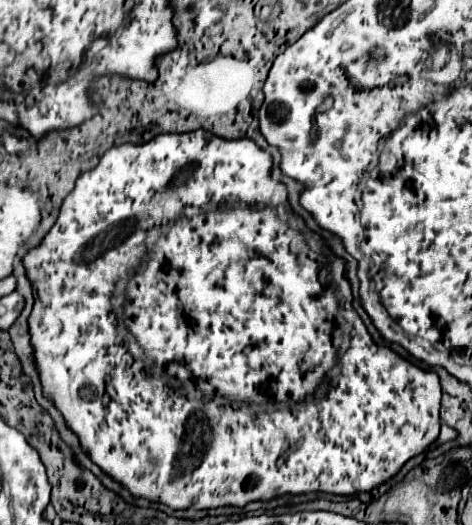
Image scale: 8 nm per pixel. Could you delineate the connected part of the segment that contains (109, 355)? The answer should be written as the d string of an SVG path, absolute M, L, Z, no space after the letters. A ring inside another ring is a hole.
M201 129L189 135L187 133L157 135L153 137L153 141L143 145L125 143L125 145L109 149L101 157L95 169L83 173L77 179L73 193L69 193L69 197L65 197L63 201L57 223L45 235L41 245L37 249L31 249L25 255L27 275L35 291L35 307L29 317L29 331L31 331L31 343L35 347L35 363L39 367L39 375L43 381L43 391L47 397L55 401L67 425L71 427L71 431L79 435L81 445L89 451L91 459L105 473L109 473L113 479L123 483L135 497L161 501L173 509L189 509L189 507L215 509L223 505L243 507L251 501L273 499L285 493L299 495L299 493L323 491L323 493L335 493L335 495L355 495L361 491L371 491L383 481L387 481L389 477L393 477L411 457L423 453L439 437L441 385L439 385L437 373L423 371L421 367L401 359L389 347L377 347L360 318L355 321L350 334L349 349L341 357L337 357L343 319L339 315L339 303L333 295L333 289L329 287L327 271L323 263L319 261L319 257L309 251L303 235L297 229L279 220L275 208L268 206L263 206L264 208L261 209L235 208L243 207L243 205L257 207L258 203L277 207L280 203L286 203L287 195L285 187L271 179L271 155L261 151L251 139L227 141ZM207 203L217 207L217 211L211 211L209 215L197 215L193 219L185 219L183 215L185 205L201 207ZM171 221L175 223L171 225L169 233L163 235L157 247L153 249L153 253L149 253L149 249L143 247L147 233ZM127 279L129 279L129 291L127 291L127 303L123 307L121 323L125 325L125 321L129 321L127 331L139 341L145 355L153 359L157 367L163 367L163 375L151 375L149 365L143 359L135 359L133 355L129 355L129 351L125 349L125 343L119 341L117 325L119 325L121 309L115 307L115 319L109 319L109 293L113 293L117 281L127 281ZM335 359L339 365L339 375L333 377L329 385L331 391L323 399L313 399L313 397L307 399L307 395L313 395L315 389L321 385L327 369L335 367ZM217 395L231 403L221 403L221 405L207 403L207 399L213 399Z

